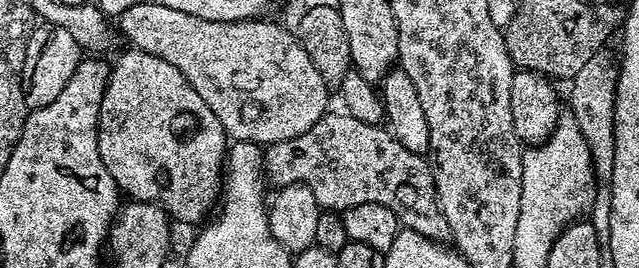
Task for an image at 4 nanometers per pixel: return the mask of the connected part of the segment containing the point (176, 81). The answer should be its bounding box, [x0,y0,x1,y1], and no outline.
[100,47,228,226]

